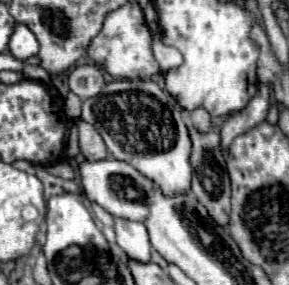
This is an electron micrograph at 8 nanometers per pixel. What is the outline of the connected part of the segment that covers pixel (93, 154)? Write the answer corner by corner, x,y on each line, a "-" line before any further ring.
80,121
78,131
80,131
80,151
88,161
100,161
100,159
108,157
106,145
104,145
100,133
92,125

